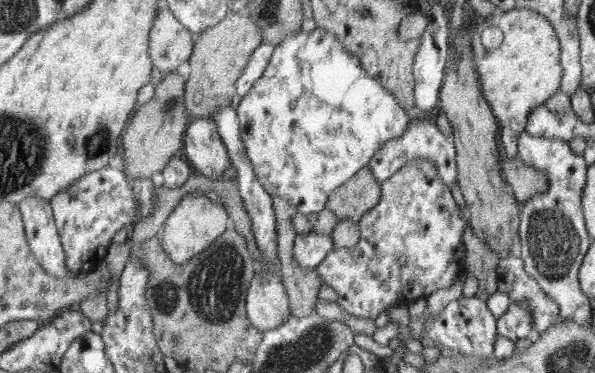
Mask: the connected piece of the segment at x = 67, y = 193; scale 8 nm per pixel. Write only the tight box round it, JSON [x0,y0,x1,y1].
[51,167,139,276]

